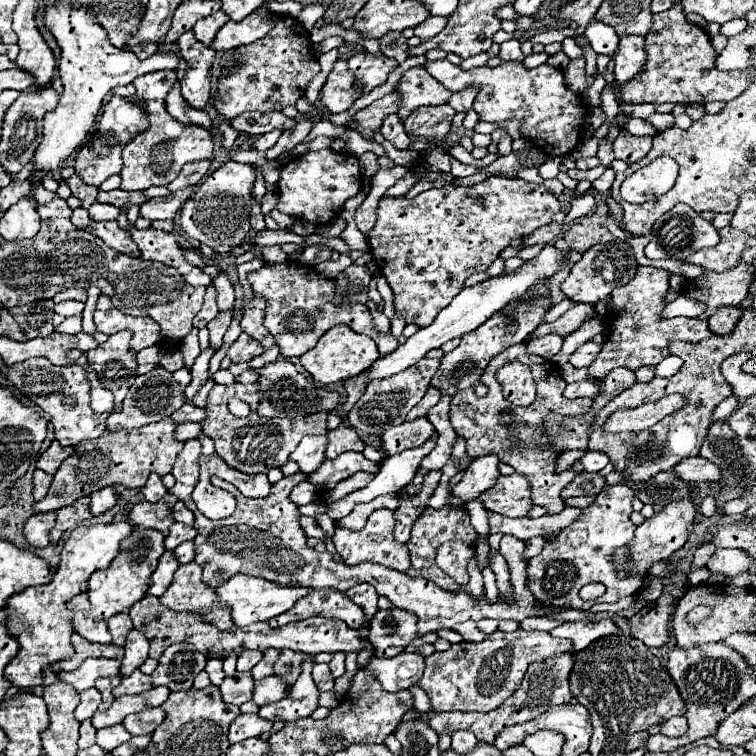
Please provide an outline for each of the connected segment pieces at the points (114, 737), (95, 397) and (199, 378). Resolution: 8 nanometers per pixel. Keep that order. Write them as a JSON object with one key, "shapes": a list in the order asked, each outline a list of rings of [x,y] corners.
{"shapes":[[[[116,724],[116,726],[108,726],[108,728],[102,728],[98,730],[96,734],[96,744],[100,744],[104,750],[112,752],[120,742],[128,742],[132,736],[128,734],[128,730],[122,726],[122,724]]],[[[90,392],[90,408],[94,412],[112,412],[114,396],[112,392]]],[[[212,348],[204,350],[204,352],[196,358],[194,366],[190,368],[190,372],[192,372],[192,380],[190,380],[190,384],[186,386],[186,390],[184,390],[186,402],[192,402],[194,396],[196,396],[196,392],[198,392],[198,390],[204,386],[204,382],[210,378],[210,376],[208,376],[208,362],[210,362],[212,354],[214,354]]]]}

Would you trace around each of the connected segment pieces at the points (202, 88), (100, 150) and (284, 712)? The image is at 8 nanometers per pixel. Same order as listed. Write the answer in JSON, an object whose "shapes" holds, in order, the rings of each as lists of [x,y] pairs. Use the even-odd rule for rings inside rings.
{"shapes":[[[[184,32],[178,38],[178,48],[184,60],[188,62],[188,70],[182,84],[182,98],[190,108],[204,110],[210,100],[210,66],[214,60],[214,50],[200,44],[194,32]]],[[[112,96],[110,102],[104,106],[102,116],[94,128],[94,132],[90,134],[90,138],[86,140],[86,144],[80,148],[76,162],[74,162],[74,170],[76,176],[82,178],[84,184],[88,186],[100,186],[108,176],[112,174],[120,174],[122,168],[122,148],[140,132],[144,132],[148,128],[148,120],[144,116],[142,106],[130,102],[128,98],[120,98],[120,96]]],[[[306,656],[302,662],[302,672],[300,672],[296,684],[292,686],[288,698],[262,706],[258,714],[264,720],[270,720],[272,724],[296,722],[300,718],[310,716],[318,706],[318,694],[320,694],[320,690],[316,688],[314,680],[312,680],[312,674],[310,674],[312,666],[314,666],[314,660],[310,656]]]]}

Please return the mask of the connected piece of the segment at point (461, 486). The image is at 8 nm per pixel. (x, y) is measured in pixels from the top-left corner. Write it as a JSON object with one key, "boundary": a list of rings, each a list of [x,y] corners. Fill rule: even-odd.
{"boundary":[[[496,454],[474,458],[472,464],[464,470],[464,478],[454,486],[452,494],[462,498],[464,502],[480,496],[486,488],[492,488],[496,484],[496,478],[500,476],[498,464],[500,460]]]}

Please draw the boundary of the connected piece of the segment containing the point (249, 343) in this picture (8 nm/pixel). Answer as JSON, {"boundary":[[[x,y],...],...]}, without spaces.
{"boundary":[[[242,332],[238,336],[238,340],[228,348],[226,356],[230,358],[230,362],[236,364],[236,362],[248,362],[248,360],[252,360],[252,358],[256,358],[260,354],[262,354],[262,346]]]}

